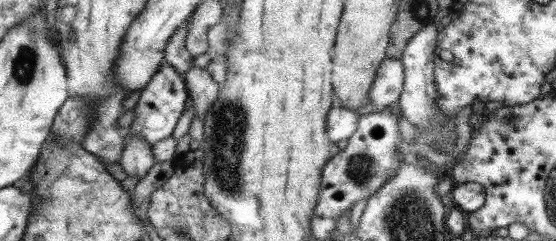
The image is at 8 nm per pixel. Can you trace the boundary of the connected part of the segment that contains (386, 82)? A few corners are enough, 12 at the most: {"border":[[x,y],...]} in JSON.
{"border":[[386,57],[369,88],[368,102],[380,111],[403,89],[403,66]]}

